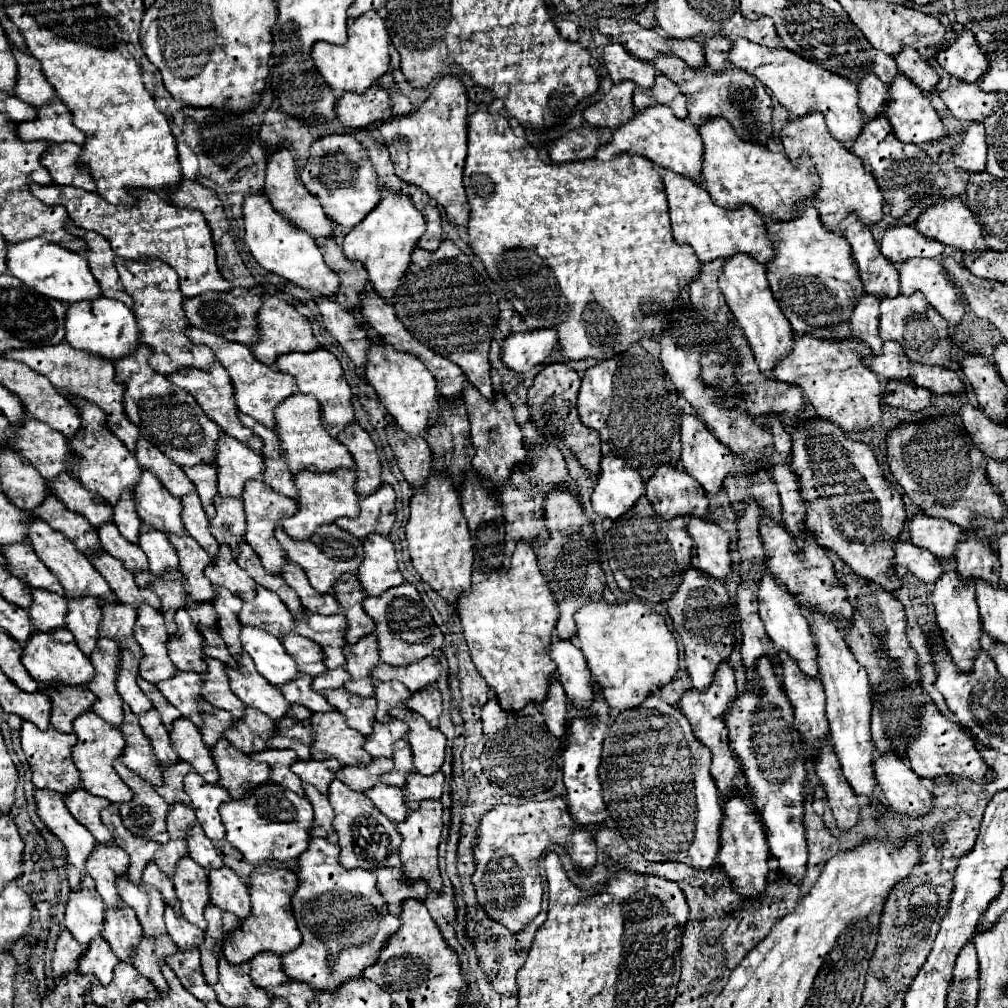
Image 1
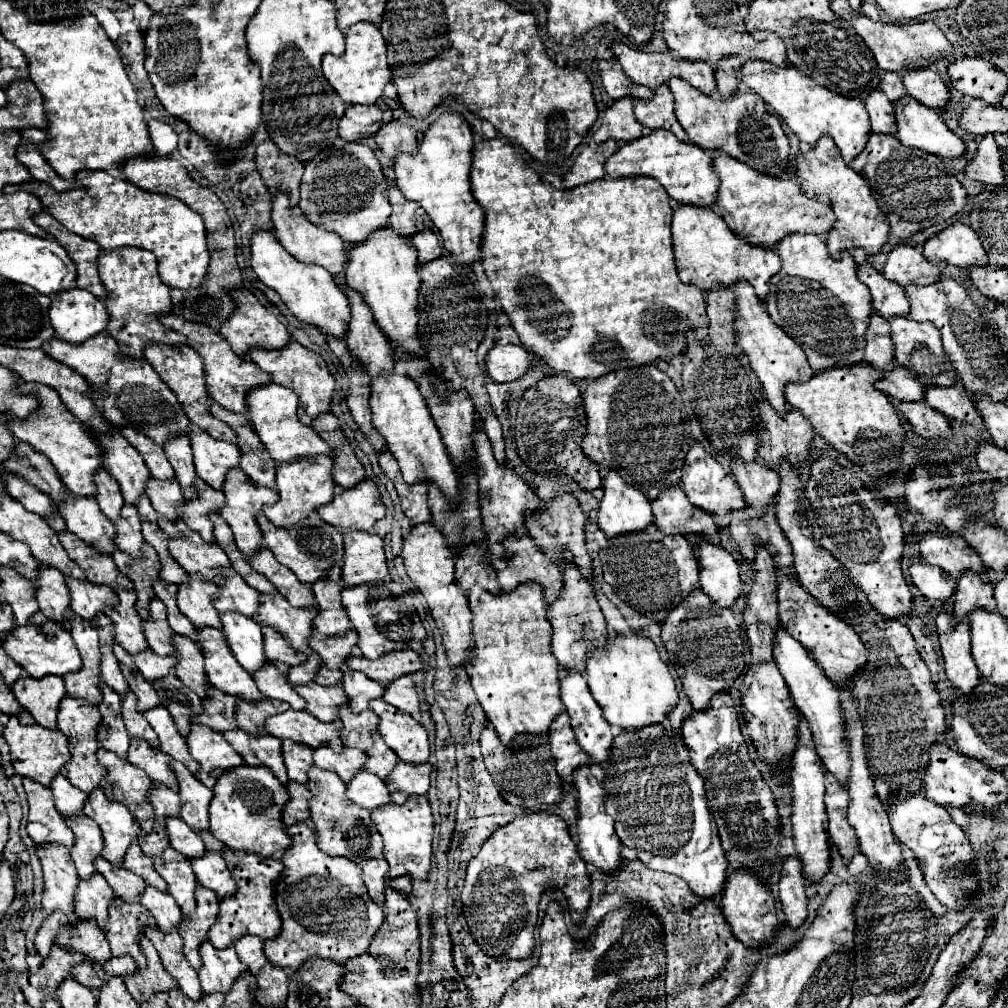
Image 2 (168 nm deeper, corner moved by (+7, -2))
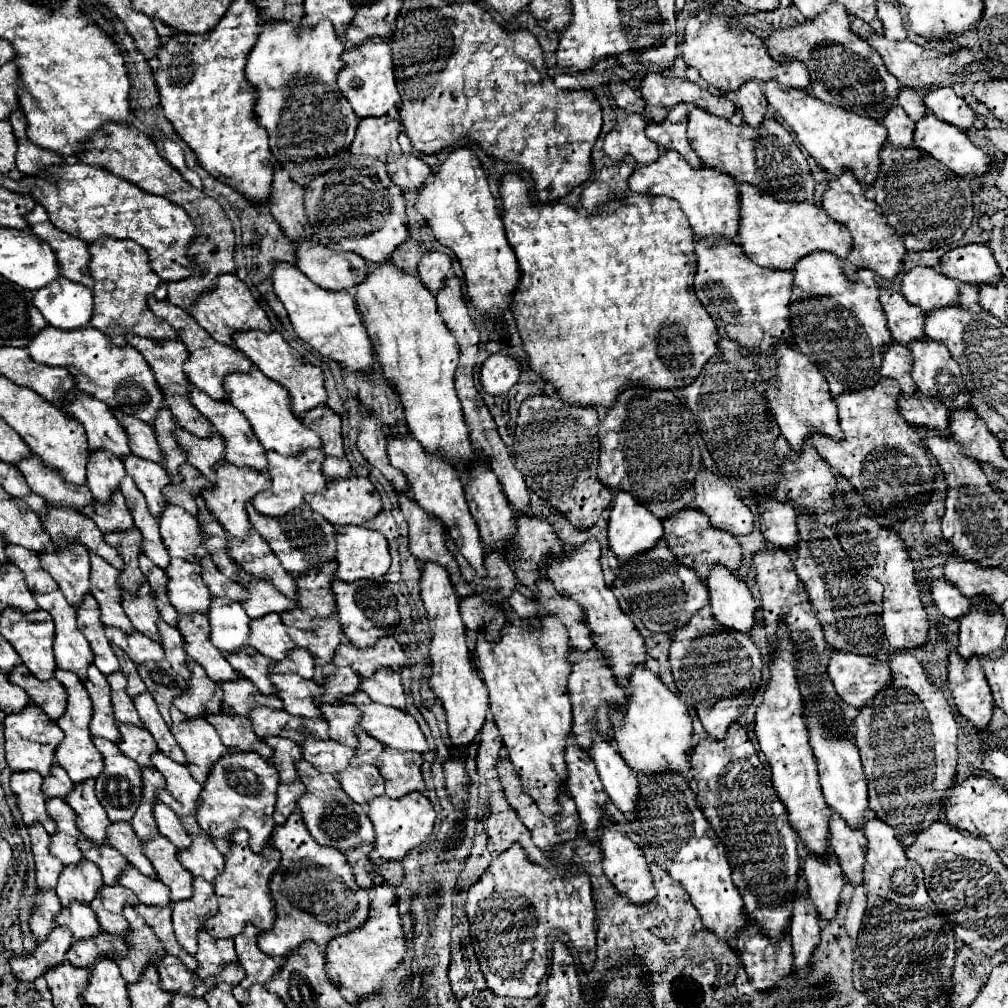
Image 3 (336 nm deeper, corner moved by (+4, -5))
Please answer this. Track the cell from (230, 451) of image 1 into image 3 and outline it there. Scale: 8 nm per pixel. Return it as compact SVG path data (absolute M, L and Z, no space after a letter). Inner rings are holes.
M185 429L173 431L181 449L185 449L187 461L209 481L215 479L215 463L225 457L225 443L219 433L211 433L209 437L195 437Z

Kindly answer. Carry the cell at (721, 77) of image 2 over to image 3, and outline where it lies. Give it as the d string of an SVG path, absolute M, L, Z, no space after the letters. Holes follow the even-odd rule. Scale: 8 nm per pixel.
M761 81L745 83L739 91L729 93L729 99L735 103L739 113L743 115L743 121L749 123L751 127L759 127L767 117L775 117L767 109L767 99L763 95L763 83Z

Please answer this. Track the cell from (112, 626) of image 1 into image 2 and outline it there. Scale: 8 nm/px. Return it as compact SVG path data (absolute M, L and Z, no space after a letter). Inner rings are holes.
M68 578L68 588L72 596L72 610L82 618L92 622L104 608L114 608L118 604L118 596L112 588L96 586L88 580L72 580Z

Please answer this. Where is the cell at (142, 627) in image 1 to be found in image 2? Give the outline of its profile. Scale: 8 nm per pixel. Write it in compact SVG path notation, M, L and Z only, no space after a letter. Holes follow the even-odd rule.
M116 590L120 606L106 608L106 616L116 624L116 642L130 654L148 650L148 640L144 636L144 622L136 610L136 592Z

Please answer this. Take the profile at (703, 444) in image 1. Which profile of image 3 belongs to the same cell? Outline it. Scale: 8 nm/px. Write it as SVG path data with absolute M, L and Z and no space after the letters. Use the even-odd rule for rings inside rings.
M699 471L695 479L695 493L695 507L709 515L711 527L723 529L735 537L753 531L755 517L751 509L737 497L729 483L719 481L719 477L711 471Z

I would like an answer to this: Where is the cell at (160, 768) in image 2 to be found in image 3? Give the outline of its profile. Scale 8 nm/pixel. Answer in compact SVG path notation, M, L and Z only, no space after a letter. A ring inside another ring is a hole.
M117 723L117 729L121 735L117 745L123 751L123 755L137 761L139 765L151 765L151 755L157 751L153 735L147 729L137 727L133 723L129 723L129 725Z

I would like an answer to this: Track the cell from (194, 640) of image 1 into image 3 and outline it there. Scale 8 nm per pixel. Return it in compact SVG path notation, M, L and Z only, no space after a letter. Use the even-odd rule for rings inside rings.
M147 581L141 583L141 587L137 589L137 593L123 591L121 603L123 603L123 609L125 609L127 617L131 619L133 627L137 631L141 631L143 635L147 635L149 639L159 641L159 631L157 631L159 613L155 609L155 599L149 593Z

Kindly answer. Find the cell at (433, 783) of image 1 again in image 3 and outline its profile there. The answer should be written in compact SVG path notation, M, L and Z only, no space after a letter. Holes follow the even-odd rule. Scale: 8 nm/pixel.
M385 751L375 763L385 781L385 795L399 799L409 791L423 791L421 755L415 751Z

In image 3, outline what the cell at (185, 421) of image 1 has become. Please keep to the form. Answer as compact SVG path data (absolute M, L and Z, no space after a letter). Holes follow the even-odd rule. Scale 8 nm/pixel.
M91 325L79 327L79 331L55 331L55 327L45 327L39 335L35 335L35 339L31 339L27 351L37 363L65 367L73 375L79 391L149 425L153 425L157 411L165 405L163 393L157 387L143 355L139 355L139 351L135 351L129 343L123 347L115 345L105 333L99 333Z

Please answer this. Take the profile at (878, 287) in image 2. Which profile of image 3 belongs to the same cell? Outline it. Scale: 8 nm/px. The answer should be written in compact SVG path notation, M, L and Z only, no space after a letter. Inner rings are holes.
M881 289L881 303L887 315L887 325L897 343L909 345L913 339L927 337L923 331L925 311L907 303L903 295L891 289Z

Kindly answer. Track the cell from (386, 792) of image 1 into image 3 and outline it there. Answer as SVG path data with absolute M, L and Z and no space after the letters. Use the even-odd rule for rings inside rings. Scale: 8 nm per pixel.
M375 765L347 767L347 771L337 773L337 781L343 787L343 791L359 805L365 805L373 797L385 795L383 777L375 769Z

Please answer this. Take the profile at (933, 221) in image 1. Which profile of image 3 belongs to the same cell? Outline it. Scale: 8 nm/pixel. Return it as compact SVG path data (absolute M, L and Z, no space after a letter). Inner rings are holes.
M963 245L947 251L941 257L937 271L949 279L971 285L995 285L1003 279L1001 269L987 245Z

